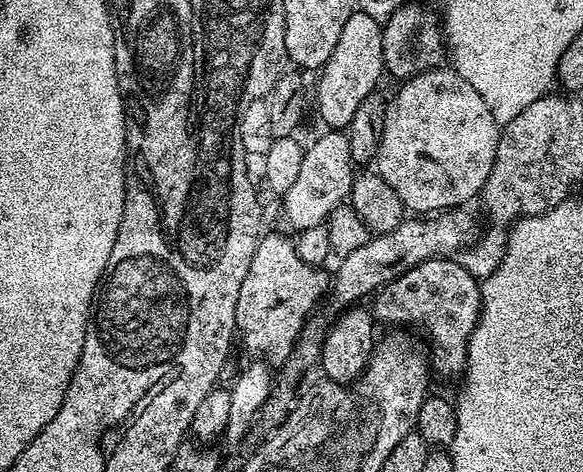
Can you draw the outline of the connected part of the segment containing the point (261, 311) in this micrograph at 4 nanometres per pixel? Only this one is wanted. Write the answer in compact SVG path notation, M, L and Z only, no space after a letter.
M265 232L250 259L246 279L242 279L242 291L238 291L236 331L239 344L241 341L257 358L276 367L283 366L300 334L305 332L304 320L311 315L320 296L329 292L329 274L327 277L320 272L324 271L298 259L295 240L288 238L287 241L280 233Z

